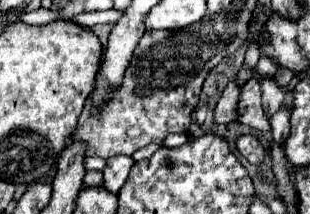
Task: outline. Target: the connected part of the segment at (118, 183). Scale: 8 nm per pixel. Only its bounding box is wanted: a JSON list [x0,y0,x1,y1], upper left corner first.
[103,156,133,194]

